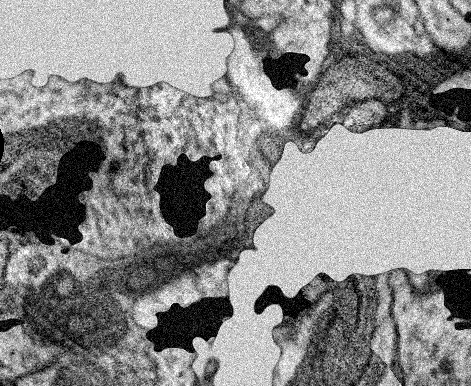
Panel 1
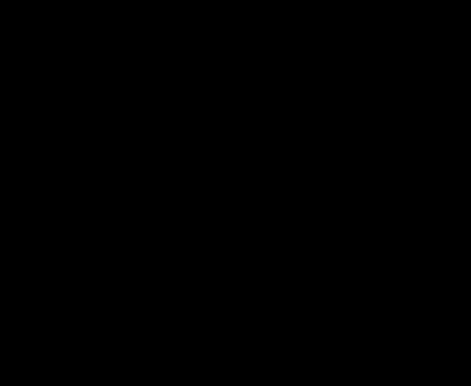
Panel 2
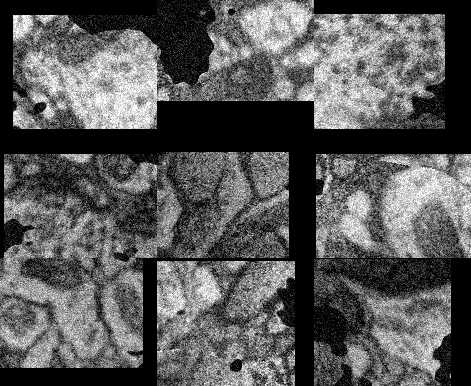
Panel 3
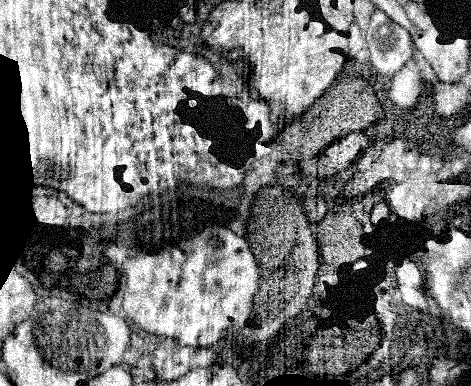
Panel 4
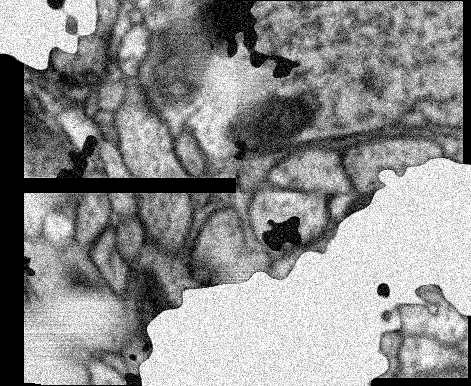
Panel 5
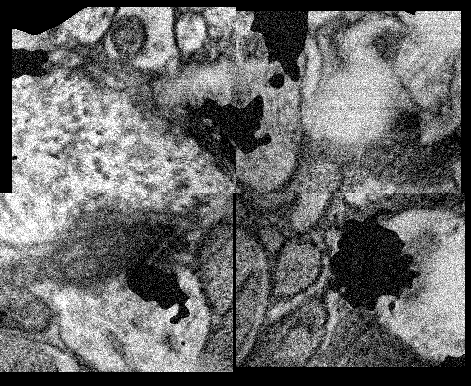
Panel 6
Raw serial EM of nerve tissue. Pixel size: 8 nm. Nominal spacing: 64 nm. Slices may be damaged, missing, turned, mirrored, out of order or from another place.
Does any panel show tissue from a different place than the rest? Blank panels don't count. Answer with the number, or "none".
5

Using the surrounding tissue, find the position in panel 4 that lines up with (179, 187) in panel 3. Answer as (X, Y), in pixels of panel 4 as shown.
(256, 253)

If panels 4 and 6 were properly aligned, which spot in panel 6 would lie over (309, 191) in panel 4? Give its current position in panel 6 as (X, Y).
(266, 221)

